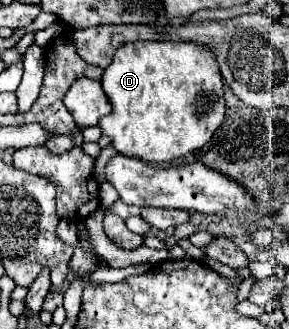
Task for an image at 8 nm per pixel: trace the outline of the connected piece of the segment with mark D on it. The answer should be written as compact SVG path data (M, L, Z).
M138 41L118 47L110 67L102 75L102 91L112 105L112 113L102 117L98 127L102 135L110 139L110 145L126 155L138 157L148 165L170 163L188 153L202 149L224 119L224 97L222 97L222 75L214 55L188 41Z

